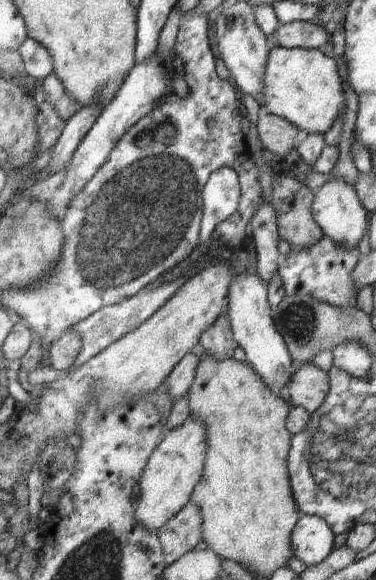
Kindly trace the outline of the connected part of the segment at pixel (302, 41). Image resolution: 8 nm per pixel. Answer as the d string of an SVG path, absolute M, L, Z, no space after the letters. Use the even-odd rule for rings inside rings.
M291 22L275 27L271 39L282 48L318 49L328 39L323 27L311 22Z

